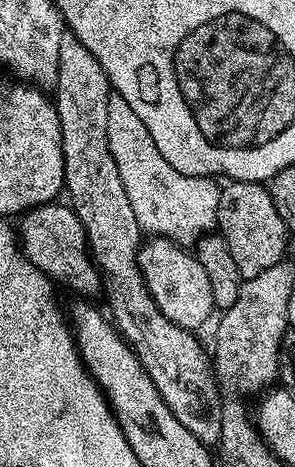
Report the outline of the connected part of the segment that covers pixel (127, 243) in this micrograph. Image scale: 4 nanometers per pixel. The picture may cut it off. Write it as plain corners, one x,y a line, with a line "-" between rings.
70,31
58,39
58,79
54,90
54,104
58,123
60,124
60,138
62,139
62,159
64,160
64,188
68,193
67,200
72,210
82,219
82,227
86,231
89,250
94,258
94,264
100,271
102,278
102,297
108,300
107,312
110,320
120,332
121,337
128,342
128,346
136,353
136,358
150,375
154,387
158,387
158,395
170,407
174,419
194,435
206,446
216,447
220,444
222,433
222,411
224,401
222,390
216,380
213,362
204,354
200,341
195,332
183,329
166,319
159,307
154,303
150,291
144,282
140,271
140,264
136,255
142,244
142,230
138,219
134,215
134,207
130,207
130,198
122,187
122,175
118,175
118,163
114,163
114,155
110,155
108,142
108,108
114,90
108,83
106,71
102,71
102,63
82,47
82,43

